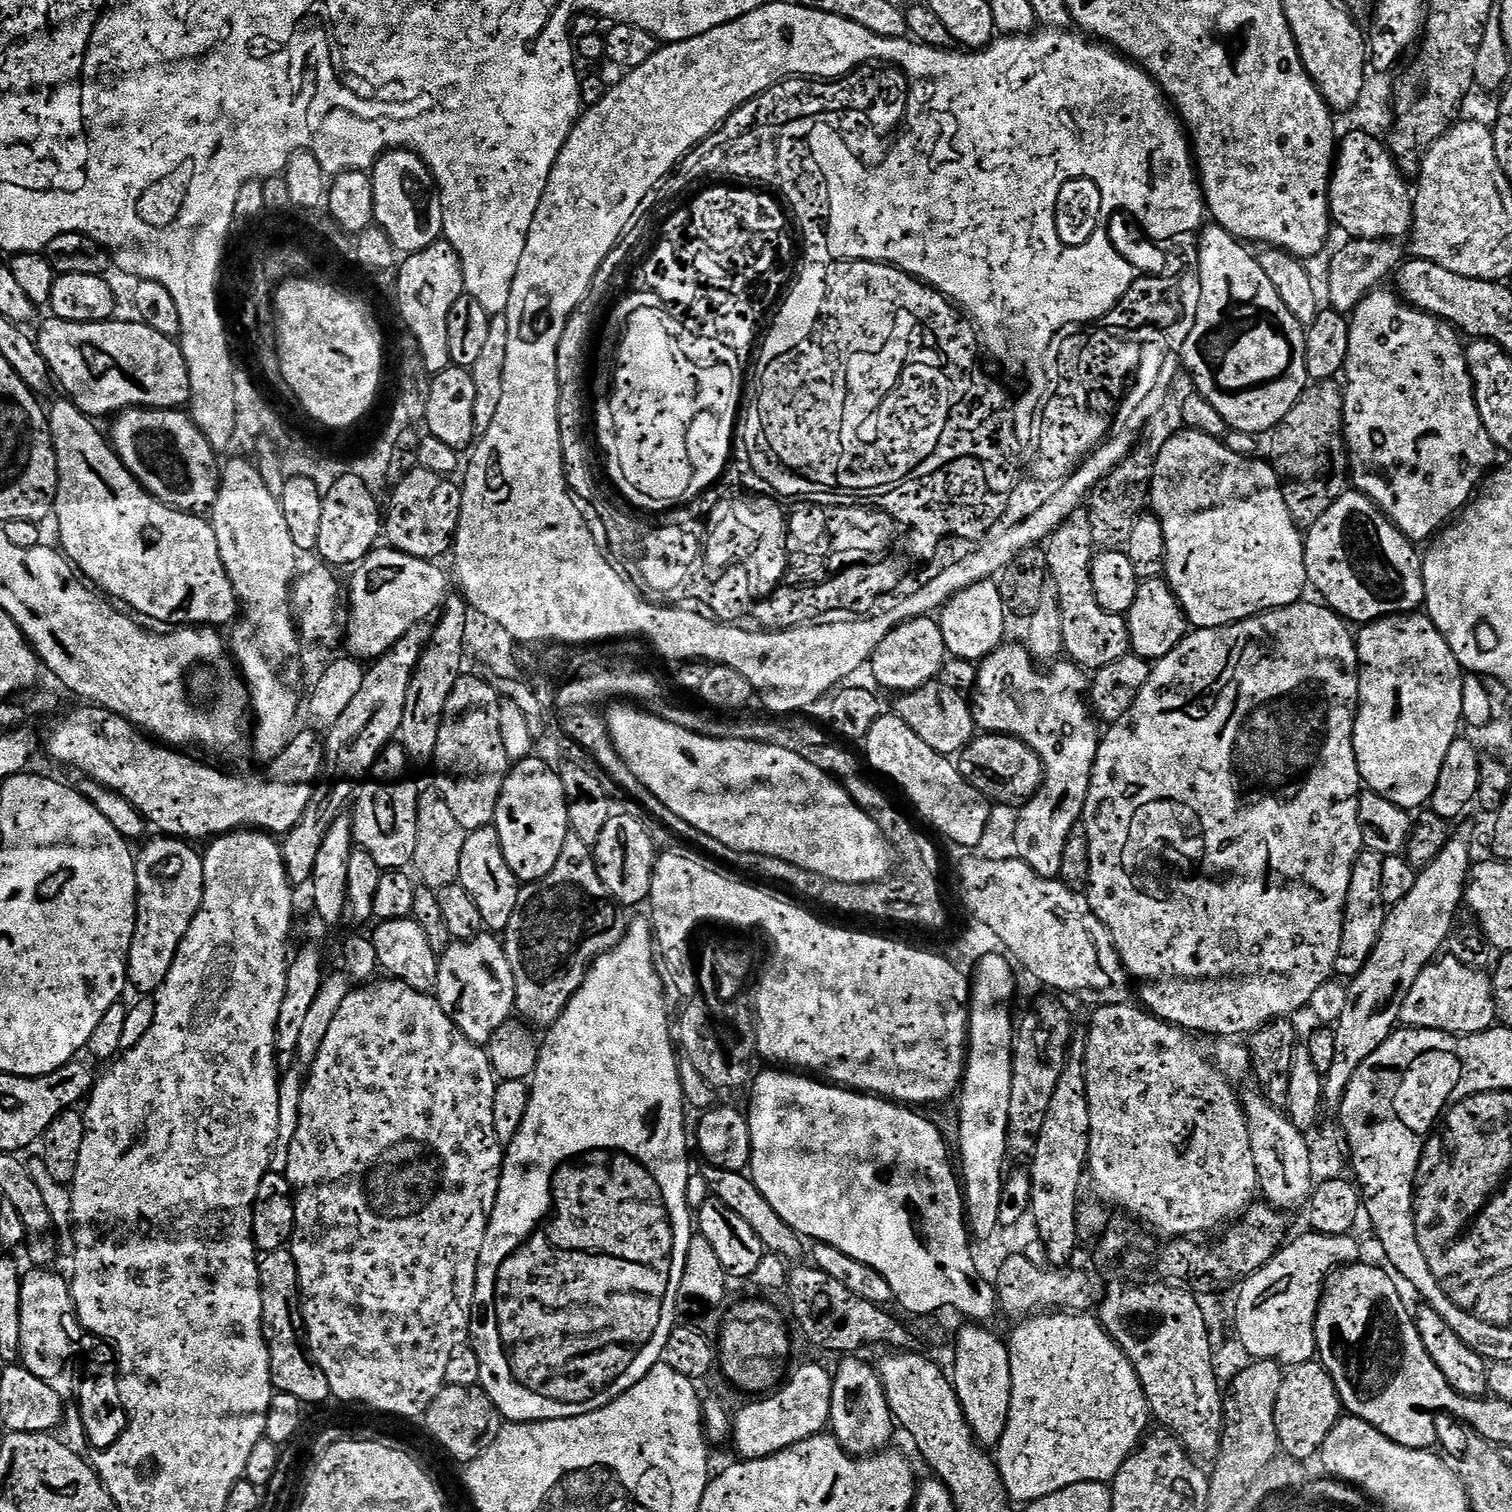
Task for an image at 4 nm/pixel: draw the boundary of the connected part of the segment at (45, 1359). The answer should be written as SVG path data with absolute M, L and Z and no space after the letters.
M32 1270L20 1282L20 1309L22 1310L22 1342L20 1343L20 1360L22 1367L30 1370L40 1380L55 1381L55 1376L64 1372L64 1367L72 1360L72 1351L82 1337L80 1321L76 1318L76 1306L72 1302L72 1289L69 1281L64 1280L55 1270Z

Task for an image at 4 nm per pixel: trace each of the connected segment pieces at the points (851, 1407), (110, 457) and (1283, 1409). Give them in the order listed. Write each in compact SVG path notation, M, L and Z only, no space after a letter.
M848 1358L840 1369L835 1369L832 1377L832 1419L831 1435L836 1437L841 1448L853 1458L867 1458L881 1450L887 1449L892 1440L894 1417L884 1387L880 1381L879 1371L872 1368L860 1358Z
M64 398L61 404L50 408L50 423L53 429L64 428L62 452L66 457L66 491L58 504L59 547L78 569L79 575L95 585L105 597L121 600L116 602L125 609L133 608L128 610L137 617L149 616L164 624L160 626L220 626L216 624L230 623L236 612L238 616L236 587L226 572L215 527L209 521L207 524L203 515L180 512L148 493L121 462L109 437L92 425L95 424L93 417L81 412L71 399Z
M1309 1362L1289 1367L1284 1372L1282 1390L1278 1390L1276 1403L1276 1429L1280 1439L1280 1447L1293 1461L1308 1460L1317 1455L1326 1442L1326 1434L1340 1419L1342 1405L1340 1396L1336 1393L1334 1382L1324 1365L1319 1362Z

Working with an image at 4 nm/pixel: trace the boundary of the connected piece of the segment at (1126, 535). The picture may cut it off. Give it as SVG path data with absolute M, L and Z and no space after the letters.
M1132 450L1090 495L1087 507L1091 533L1095 547L1100 550L1120 550L1125 547L1133 533L1135 523L1145 515L1152 495L1152 475L1154 474L1154 456L1151 451Z

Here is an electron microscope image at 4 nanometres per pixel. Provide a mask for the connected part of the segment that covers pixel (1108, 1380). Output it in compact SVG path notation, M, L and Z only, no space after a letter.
M1053 1311L1051 1314L1033 1314L1017 1324L1020 1325L1013 1330L1012 1340L1007 1341L1010 1374L1012 1375L1010 1414L1006 1422L1006 1430L994 1452L996 1467L1000 1470L1000 1477L1005 1490L1008 1491L1009 1501L1017 1502L1016 1500L1021 1500L1021 1505L1027 1506L1034 1500L1046 1498L1050 1494L1054 1494L1066 1486L1074 1486L1078 1482L1111 1482L1115 1480L1118 1470L1126 1463L1128 1457L1136 1451L1142 1437L1149 1431L1147 1428L1148 1422L1150 1423L1148 1400L1144 1396L1144 1387L1140 1384L1140 1379L1130 1362L1130 1358L1112 1341L1110 1333L1100 1325L1099 1319L1092 1314Z

